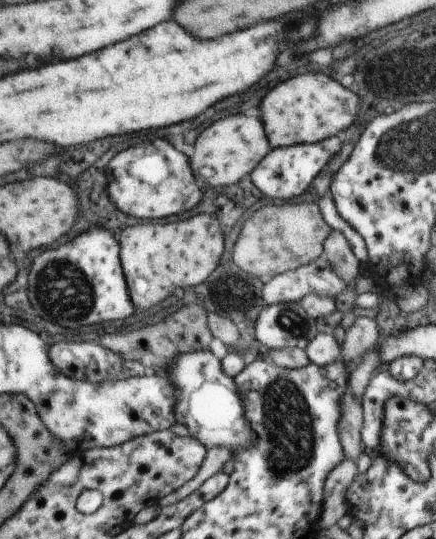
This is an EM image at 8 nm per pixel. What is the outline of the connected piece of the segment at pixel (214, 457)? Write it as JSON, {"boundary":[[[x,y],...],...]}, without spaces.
{"boundary":[[[214,447],[209,450],[207,458],[204,460],[203,466],[200,468],[199,474],[194,479],[183,485],[179,490],[173,491],[166,498],[160,500],[159,505],[163,508],[182,501],[185,497],[190,497],[192,493],[198,491],[210,477],[214,477],[222,471],[222,467],[226,465],[226,461],[235,458],[235,453],[227,447]]]}

